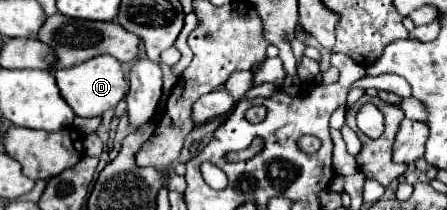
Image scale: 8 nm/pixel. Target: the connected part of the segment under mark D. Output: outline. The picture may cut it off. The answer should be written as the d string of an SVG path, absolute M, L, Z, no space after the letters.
M111 55L93 57L71 69L57 69L55 79L57 79L57 87L61 89L63 99L73 107L75 115L79 115L79 117L103 115L107 109L113 109L125 97L125 93L129 89L129 83L123 75L121 61L117 61Z

